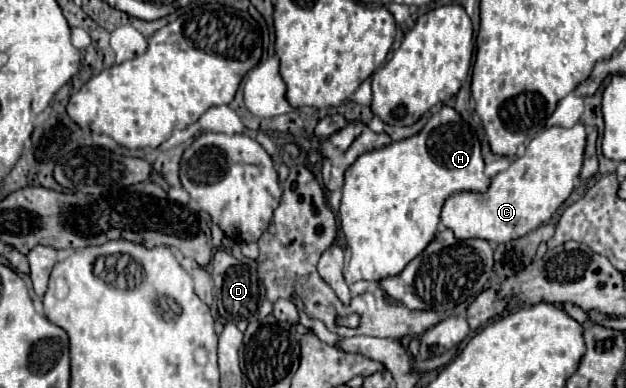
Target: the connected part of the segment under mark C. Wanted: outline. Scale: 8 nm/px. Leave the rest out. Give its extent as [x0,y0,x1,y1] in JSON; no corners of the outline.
[441,124,585,242]

